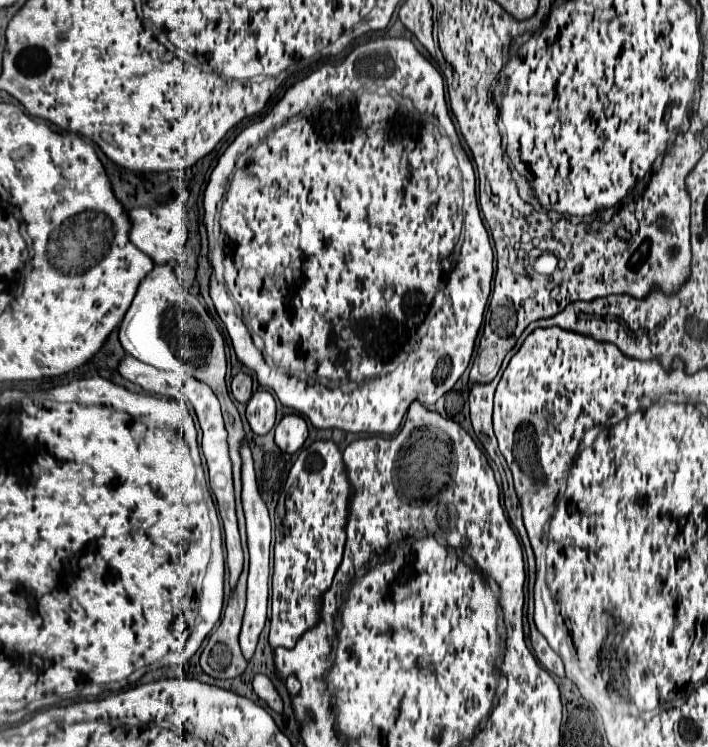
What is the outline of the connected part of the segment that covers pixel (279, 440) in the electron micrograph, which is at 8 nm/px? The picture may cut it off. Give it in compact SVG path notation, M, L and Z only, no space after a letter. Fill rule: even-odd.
M285 415L275 427L275 443L285 453L295 453L307 439L307 423L301 415Z

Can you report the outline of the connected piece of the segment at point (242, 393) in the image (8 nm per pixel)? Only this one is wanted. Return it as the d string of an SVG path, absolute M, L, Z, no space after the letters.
M237 373L231 381L231 393L239 403L247 403L253 393L253 379L247 373Z

